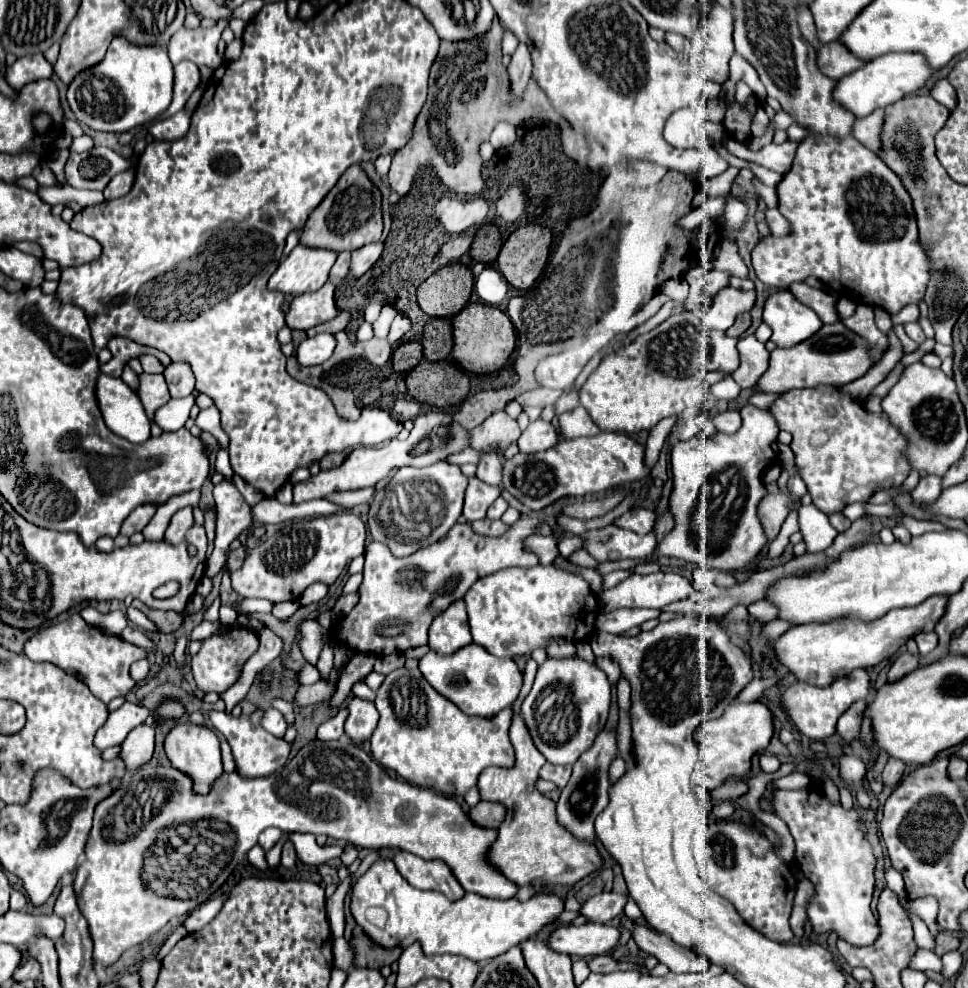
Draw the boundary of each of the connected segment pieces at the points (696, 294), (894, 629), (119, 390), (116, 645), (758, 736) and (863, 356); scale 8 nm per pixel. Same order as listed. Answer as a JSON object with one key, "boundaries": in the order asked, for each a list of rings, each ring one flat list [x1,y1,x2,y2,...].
{"boundaries":[[[693,267,685,275,691,291,689,299,683,303,683,309,691,309,695,313,703,313,703,309,711,303,713,295,727,285,729,273,725,271,715,271,715,269,705,269,705,267]],[[935,595,925,599,925,603,919,603,917,607,893,609,871,623,843,619,827,625,809,623,801,627,791,627,773,643,773,653,775,659,783,667,787,667,795,679,805,681,809,685,825,687,857,667,867,669,871,665,881,663,883,659,889,659,899,647,907,643,907,639,915,637,917,633,933,631,935,623,941,619,945,611,945,603,947,603,945,595]],[[99,375,97,379,97,405,105,425,129,443,145,443,149,433,149,419,137,393,121,379]],[[73,613,67,621,61,621,29,639,25,643,25,655,31,661,55,663,65,673,81,677,81,681,87,683,91,693,103,703,109,703,115,697,125,697,131,691,135,681,129,675,129,665,148,656,141,647,135,647,121,637,105,637,99,627,87,625,79,613]],[[761,701,753,703,733,703,725,709,725,715,713,721,705,721,695,739,701,743,703,761,707,765,707,775,703,787,707,791,719,787,727,777,743,777,751,769,751,757,763,751,773,737,773,715,769,707]],[[843,323,823,325,815,335,797,343,797,347,771,351,769,369,759,377,757,387,763,393,785,393,791,389,817,387,817,385,847,385,863,377,871,367,867,343,851,333]]]}

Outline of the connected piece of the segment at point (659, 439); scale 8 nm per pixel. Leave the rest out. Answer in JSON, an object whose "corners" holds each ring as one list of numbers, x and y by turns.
{"corners":[[677,415,669,417,669,419,661,419,661,423,657,423,657,427,653,431,649,431,649,437,647,437,647,451,645,451,645,461,649,467,655,465,657,457,659,457,659,451,663,447,663,441,665,437,669,435,671,427,675,425,677,421]]}

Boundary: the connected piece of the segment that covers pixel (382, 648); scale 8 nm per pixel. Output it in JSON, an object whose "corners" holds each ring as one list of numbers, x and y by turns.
{"corners":[[519,519,505,535,493,539,477,535,469,523,453,525,443,541,423,547,409,557,393,557,385,543,369,543,365,549,363,583,359,589,359,603,349,615,343,615,333,633,333,639,357,653,403,653,409,647,427,643,427,629,431,621,443,613,449,603,461,599,469,587,485,575,497,573,505,567,535,567,537,557,523,549,521,539,533,535,537,519]]}

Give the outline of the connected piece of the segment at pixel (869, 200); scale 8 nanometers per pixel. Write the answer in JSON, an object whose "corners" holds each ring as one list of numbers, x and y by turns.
{"corners":[[807,135,799,147,797,147,797,155,793,161,793,167,787,175,783,175,783,179,777,185,777,197,779,197,779,211,781,215,789,221,789,233,783,237,763,237,757,247,753,249,753,269,757,273,757,277,771,287,779,287,779,289,787,289,789,283,793,281,805,281,807,277,817,277,819,281,823,281,829,289,837,291,839,295,845,295,849,299,853,299,855,303,865,303,865,305,875,305,885,309,887,313,895,315,899,313,905,305,909,303,919,303,921,297,925,295,925,287,929,281,929,257,925,255,923,247,919,245,919,237,917,237,917,223,915,223,915,213,913,213,913,205,911,199,907,195,907,191,903,189,899,177,885,167,885,163,873,153,869,151,865,145,861,145,857,139,853,137,845,137,845,139,835,139,835,137,819,137,819,135]]}

